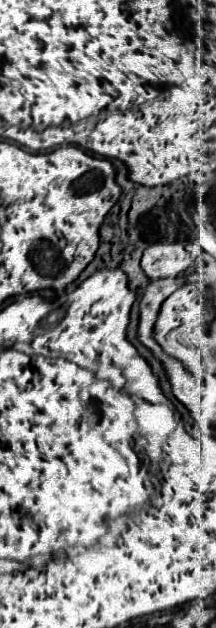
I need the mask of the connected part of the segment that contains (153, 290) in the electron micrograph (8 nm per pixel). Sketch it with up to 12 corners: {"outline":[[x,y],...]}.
{"outline":[[183,277],[151,281],[145,287],[139,313],[139,339],[163,353],[153,339],[161,303],[175,293]]}

